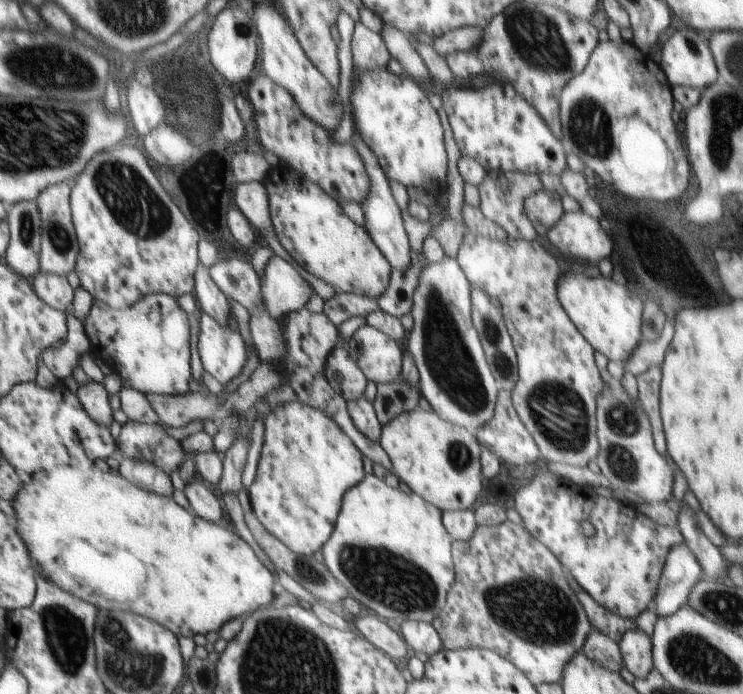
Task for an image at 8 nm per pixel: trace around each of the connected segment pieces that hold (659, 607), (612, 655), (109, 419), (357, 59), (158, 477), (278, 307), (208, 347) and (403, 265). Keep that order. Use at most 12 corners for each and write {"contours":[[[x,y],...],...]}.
{"contours":[[[685,542],[673,547],[651,605],[658,618],[686,605],[705,578]],[[598,629],[584,655],[612,672],[624,666],[620,644]],[[88,378],[80,400],[98,424],[114,424],[111,392]],[[360,21],[351,43],[356,67],[387,66],[382,37]],[[120,459],[119,471],[135,485],[172,496],[170,477],[154,463]],[[276,253],[260,280],[268,315],[304,309],[316,293]],[[199,313],[199,370],[222,386],[240,376],[246,342],[229,327]],[[355,128],[369,195],[364,228],[394,269],[407,269],[411,246],[380,163]]]}

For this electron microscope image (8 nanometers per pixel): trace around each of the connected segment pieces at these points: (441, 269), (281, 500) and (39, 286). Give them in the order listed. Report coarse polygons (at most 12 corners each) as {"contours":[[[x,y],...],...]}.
{"contours":[[[445,255],[421,272],[407,350],[433,411],[476,431],[500,395]],[[300,401],[264,423],[245,503],[312,556],[363,453]],[[42,273],[36,294],[65,313],[74,312],[77,289],[67,275]]]}

